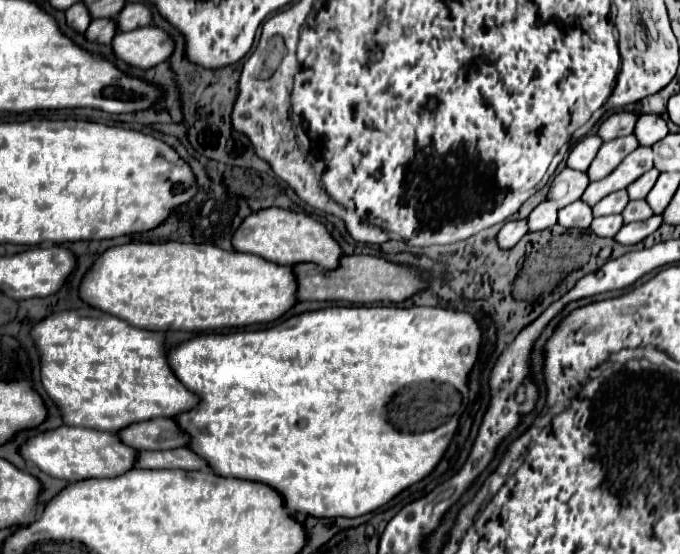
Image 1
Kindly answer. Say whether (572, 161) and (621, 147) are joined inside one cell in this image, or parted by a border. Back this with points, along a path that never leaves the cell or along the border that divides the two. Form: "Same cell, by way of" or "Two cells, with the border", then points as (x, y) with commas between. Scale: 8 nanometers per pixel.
Two cells, with the border (586, 172), (589, 169), (589, 166), (592, 164), (592, 161), (595, 159), (595, 156), (597, 155), (599, 148), (604, 143)

